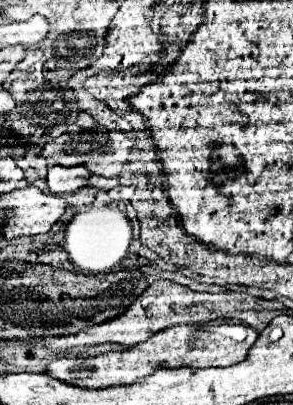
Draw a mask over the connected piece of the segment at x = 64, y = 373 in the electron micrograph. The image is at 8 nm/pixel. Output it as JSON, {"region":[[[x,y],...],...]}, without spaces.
{"region":[[[211,320],[187,326],[179,324],[171,326],[169,330],[161,330],[159,334],[153,334],[147,342],[141,342],[139,346],[121,352],[107,352],[95,358],[57,358],[47,366],[47,374],[83,388],[107,388],[115,384],[137,382],[139,378],[155,372],[157,368],[233,366],[247,358],[247,352],[255,344],[257,336],[259,334],[251,326],[233,320]]]}

